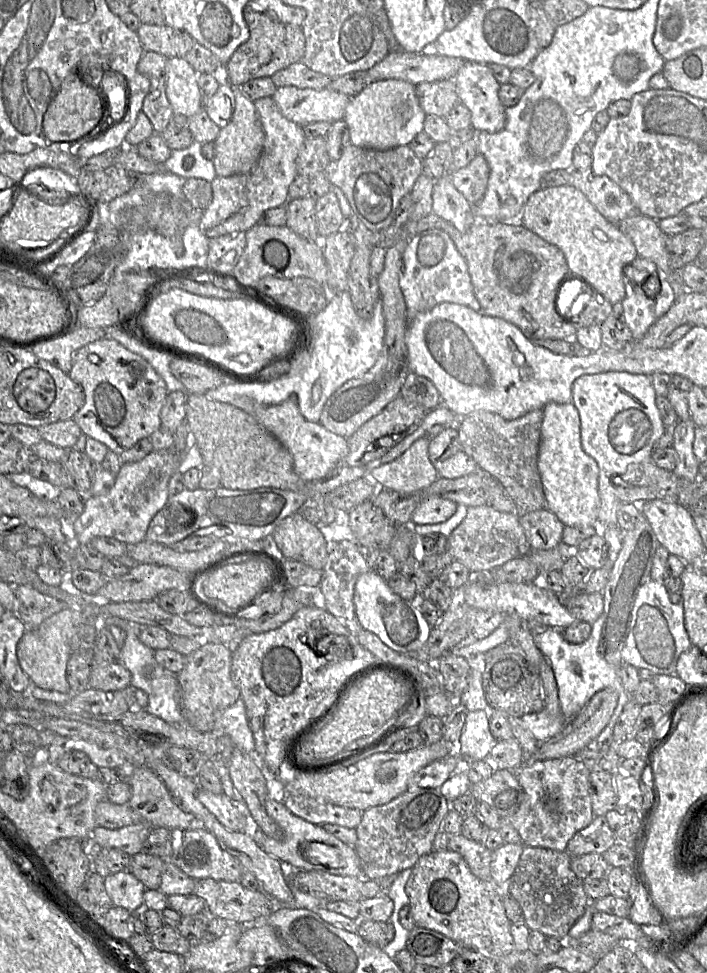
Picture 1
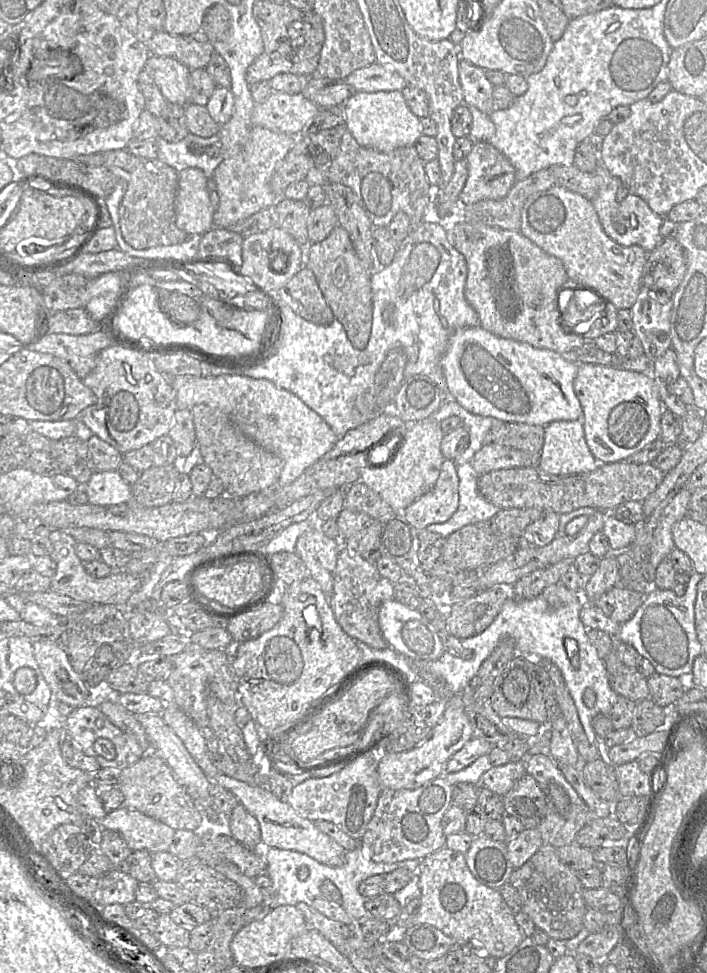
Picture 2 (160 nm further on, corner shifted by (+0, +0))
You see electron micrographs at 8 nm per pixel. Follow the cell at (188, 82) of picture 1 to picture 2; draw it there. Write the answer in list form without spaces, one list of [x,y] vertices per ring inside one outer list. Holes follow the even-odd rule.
[[[150,55],[144,66],[167,102],[186,106],[190,69],[170,57]]]

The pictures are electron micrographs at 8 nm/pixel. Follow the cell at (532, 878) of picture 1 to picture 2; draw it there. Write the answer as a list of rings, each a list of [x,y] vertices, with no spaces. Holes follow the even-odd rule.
[[[544,844],[521,867],[514,869],[509,881],[519,893],[522,902],[522,912],[527,914],[535,926],[543,930],[551,939],[566,941],[576,936],[584,927],[583,919],[587,906],[583,898],[583,886],[578,873],[571,870],[558,857],[556,848]]]

